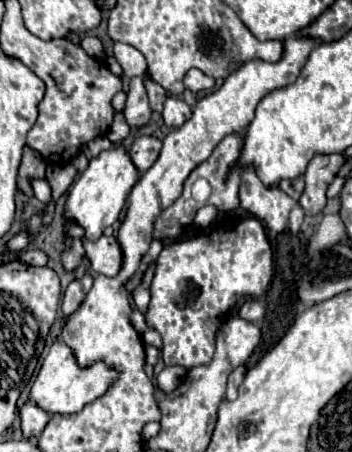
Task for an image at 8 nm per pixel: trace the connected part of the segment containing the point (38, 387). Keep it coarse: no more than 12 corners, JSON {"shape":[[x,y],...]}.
{"shape":[[54,342],[30,400],[50,414],[80,412],[120,372],[76,364]]}

